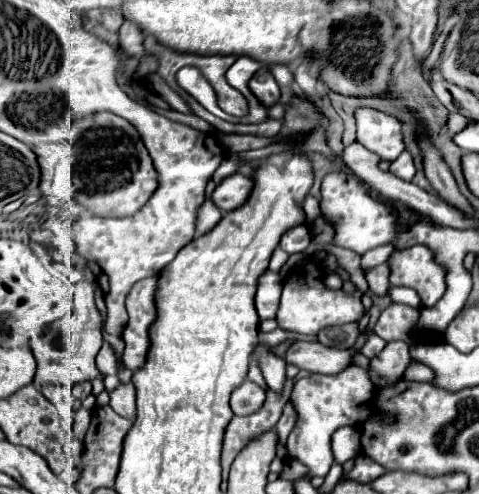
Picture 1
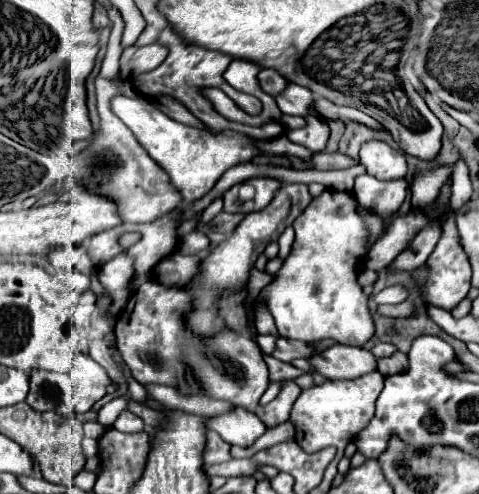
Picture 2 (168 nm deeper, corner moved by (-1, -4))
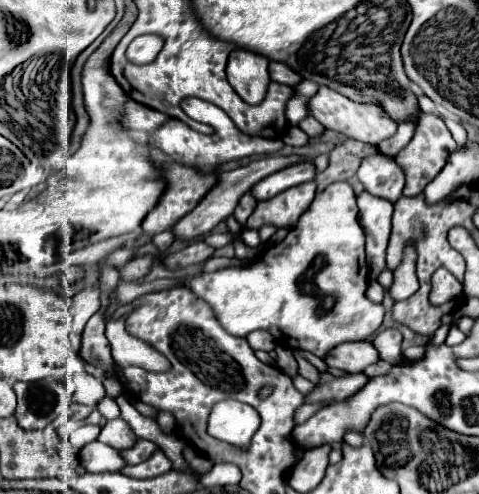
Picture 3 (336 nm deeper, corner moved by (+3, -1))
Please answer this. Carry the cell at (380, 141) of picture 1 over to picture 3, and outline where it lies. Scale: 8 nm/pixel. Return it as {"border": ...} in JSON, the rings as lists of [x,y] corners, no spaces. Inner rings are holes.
{"border":[[[375,153],[367,159],[363,159],[363,163],[357,171],[357,177],[363,183],[365,191],[375,197],[383,197],[387,201],[397,203],[403,193],[403,183],[405,183],[403,171],[387,155]]]}

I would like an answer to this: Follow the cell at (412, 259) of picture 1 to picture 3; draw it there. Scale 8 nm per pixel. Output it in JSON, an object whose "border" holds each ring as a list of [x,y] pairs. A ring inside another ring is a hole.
{"border":[[[437,269],[433,273],[433,289],[429,293],[429,301],[433,305],[443,305],[455,297],[461,295],[461,283],[447,271],[447,269]]]}

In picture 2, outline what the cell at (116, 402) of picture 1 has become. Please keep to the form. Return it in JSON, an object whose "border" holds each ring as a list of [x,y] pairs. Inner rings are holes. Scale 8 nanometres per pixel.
{"border":[[[129,410],[121,412],[119,418],[117,418],[115,424],[113,424],[113,428],[121,430],[121,432],[141,432],[143,426],[145,426],[143,420],[141,420],[139,416],[135,416],[133,412],[129,412]]]}

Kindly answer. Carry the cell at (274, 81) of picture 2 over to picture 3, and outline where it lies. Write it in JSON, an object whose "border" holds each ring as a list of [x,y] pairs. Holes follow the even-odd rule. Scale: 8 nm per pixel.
{"border":[[[271,61],[269,63],[269,73],[271,73],[271,79],[277,81],[277,83],[285,83],[289,87],[295,87],[297,83],[301,83],[303,77],[299,77],[299,73],[295,73],[293,69],[287,69],[287,65],[279,63],[279,61]]]}

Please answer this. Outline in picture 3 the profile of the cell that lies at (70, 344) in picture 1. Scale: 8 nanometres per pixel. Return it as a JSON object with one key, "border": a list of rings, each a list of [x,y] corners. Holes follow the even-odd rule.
{"border":[[[37,381],[37,383],[13,383],[17,395],[15,419],[27,431],[43,429],[59,415],[55,399],[55,383]]]}

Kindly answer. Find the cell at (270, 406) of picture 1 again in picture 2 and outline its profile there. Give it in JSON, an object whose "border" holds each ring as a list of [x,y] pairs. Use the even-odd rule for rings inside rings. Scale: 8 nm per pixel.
{"border":[[[215,431],[207,432],[207,448],[203,452],[205,464],[214,465],[214,462],[227,462],[231,460],[231,444],[227,444]]]}

